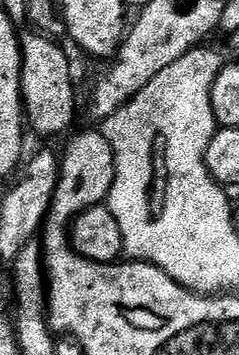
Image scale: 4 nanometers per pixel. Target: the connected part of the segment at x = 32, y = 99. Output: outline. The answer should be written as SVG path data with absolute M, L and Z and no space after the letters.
M31 33L32 35L21 34L20 56L20 98L24 100L24 113L26 123L40 135L60 135L76 119L76 87L72 84L72 63L68 55L59 47L55 38L43 33Z

